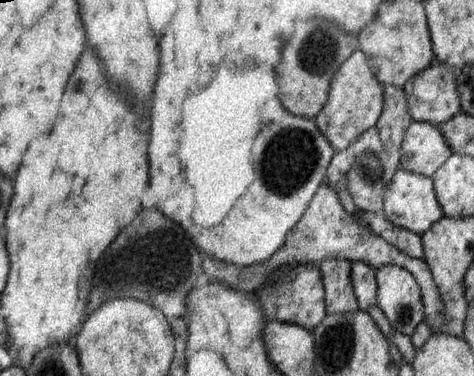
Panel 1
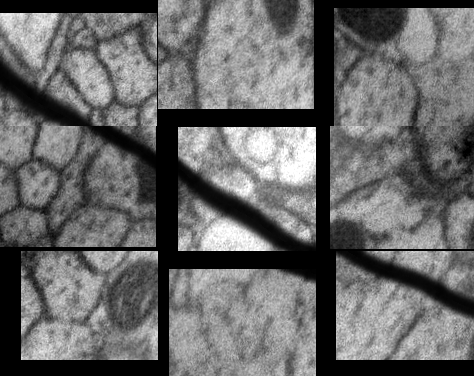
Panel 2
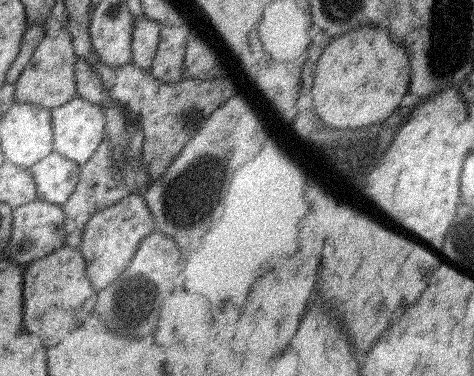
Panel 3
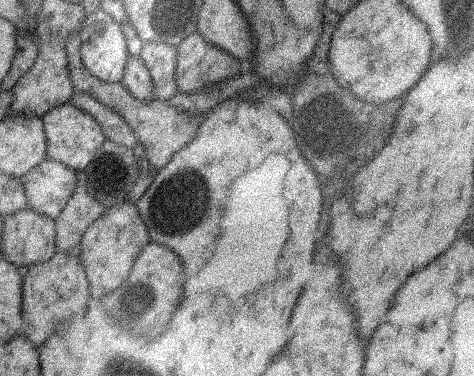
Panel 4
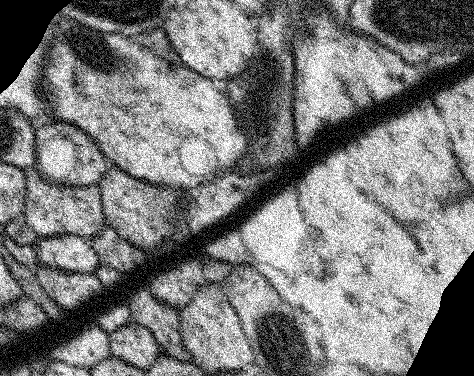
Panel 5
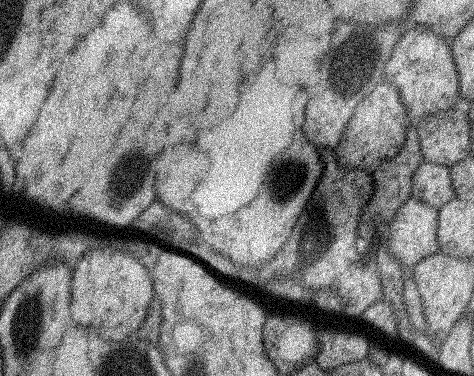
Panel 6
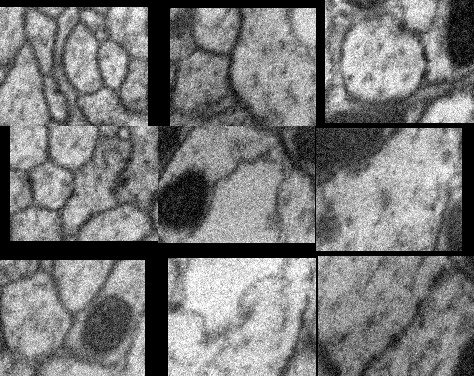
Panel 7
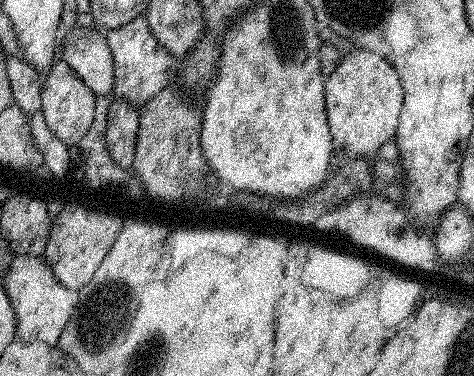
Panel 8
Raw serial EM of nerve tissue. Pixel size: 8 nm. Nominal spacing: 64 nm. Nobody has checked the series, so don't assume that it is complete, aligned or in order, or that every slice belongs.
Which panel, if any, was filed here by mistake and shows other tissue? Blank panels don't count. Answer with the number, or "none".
none

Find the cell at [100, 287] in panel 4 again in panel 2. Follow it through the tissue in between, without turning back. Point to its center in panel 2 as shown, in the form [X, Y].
[88, 241]

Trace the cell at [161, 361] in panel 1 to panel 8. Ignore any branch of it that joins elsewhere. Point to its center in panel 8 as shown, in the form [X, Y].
[364, 98]

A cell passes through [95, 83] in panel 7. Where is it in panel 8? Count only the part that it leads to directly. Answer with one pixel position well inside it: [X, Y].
[70, 110]

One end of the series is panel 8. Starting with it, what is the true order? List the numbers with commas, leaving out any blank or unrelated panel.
8, 2, 5, 6, 7, 3, 1, 4

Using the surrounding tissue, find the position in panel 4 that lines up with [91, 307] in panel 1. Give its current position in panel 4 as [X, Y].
[403, 100]

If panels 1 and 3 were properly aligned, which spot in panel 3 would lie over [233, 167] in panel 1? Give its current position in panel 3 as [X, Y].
[256, 185]

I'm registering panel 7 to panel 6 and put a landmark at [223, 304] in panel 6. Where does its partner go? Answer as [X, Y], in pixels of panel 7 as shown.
[274, 56]

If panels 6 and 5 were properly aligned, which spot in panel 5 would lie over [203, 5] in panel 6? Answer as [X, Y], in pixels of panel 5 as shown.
[414, 249]

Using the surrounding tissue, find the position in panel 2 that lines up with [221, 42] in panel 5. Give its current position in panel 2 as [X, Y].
[377, 109]

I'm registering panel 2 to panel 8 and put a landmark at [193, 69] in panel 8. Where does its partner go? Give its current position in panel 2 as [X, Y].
[183, 55]

